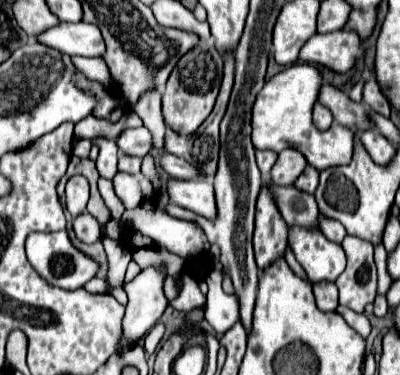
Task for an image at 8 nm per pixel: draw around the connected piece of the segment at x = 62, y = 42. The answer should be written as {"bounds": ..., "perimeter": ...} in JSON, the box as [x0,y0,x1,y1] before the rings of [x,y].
{"bounds":[37,22,105,56],"perimeter":[[[61,22],[59,26],[43,32],[37,40],[69,56],[103,56],[105,52],[103,36],[97,24],[87,22]]]}

